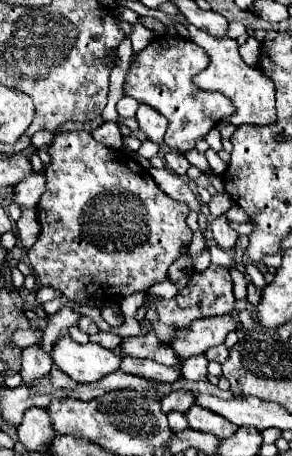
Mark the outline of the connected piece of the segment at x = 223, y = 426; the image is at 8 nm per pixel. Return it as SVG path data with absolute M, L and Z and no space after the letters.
M192 405L192 409L188 409L184 415L188 419L188 427L192 427L196 431L202 431L202 433L212 433L220 439L230 437L236 431L236 425L232 425L228 419L218 417L216 413L208 411L208 409L202 409L198 405Z

